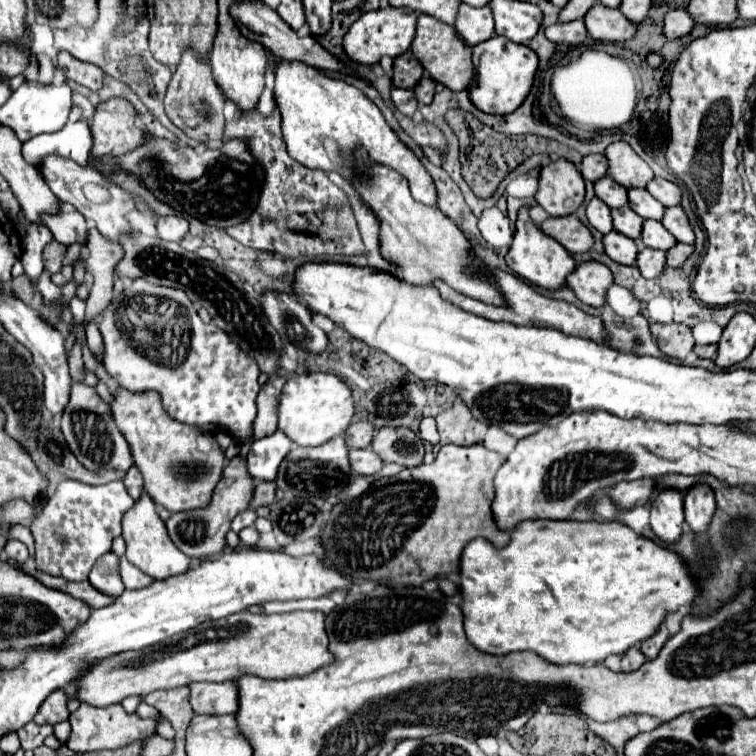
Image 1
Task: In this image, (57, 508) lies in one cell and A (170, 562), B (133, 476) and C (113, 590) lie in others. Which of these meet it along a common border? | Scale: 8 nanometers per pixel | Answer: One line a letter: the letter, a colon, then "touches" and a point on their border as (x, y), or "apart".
A: touches (123, 516)
B: touches (127, 491)
C: touches (95, 562)

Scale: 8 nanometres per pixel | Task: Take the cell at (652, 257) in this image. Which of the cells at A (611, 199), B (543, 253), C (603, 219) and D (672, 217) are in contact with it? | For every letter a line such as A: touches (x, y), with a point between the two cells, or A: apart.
A: apart
B: apart
C: apart
D: apart

